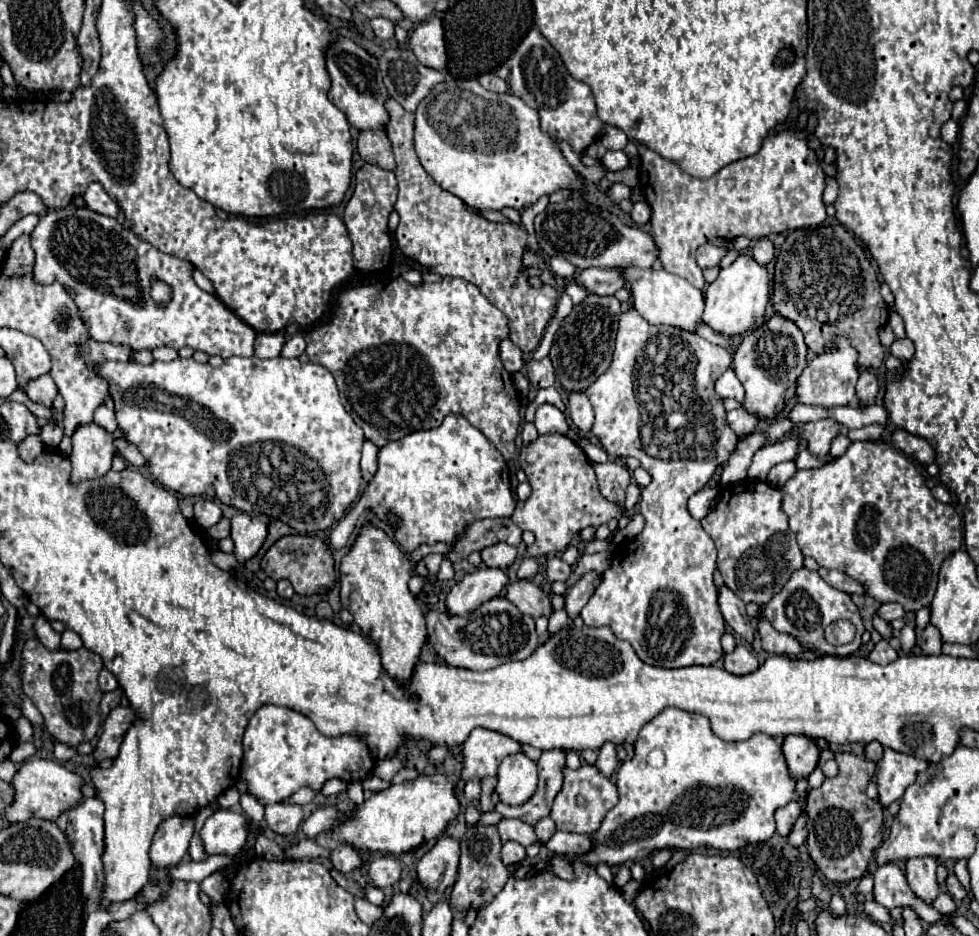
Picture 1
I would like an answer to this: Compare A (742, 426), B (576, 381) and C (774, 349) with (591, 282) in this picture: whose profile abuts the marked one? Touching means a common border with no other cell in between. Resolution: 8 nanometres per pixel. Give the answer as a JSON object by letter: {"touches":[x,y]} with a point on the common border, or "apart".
{"A":"apart","B":{"touches":[599,295]},"C":"apart"}

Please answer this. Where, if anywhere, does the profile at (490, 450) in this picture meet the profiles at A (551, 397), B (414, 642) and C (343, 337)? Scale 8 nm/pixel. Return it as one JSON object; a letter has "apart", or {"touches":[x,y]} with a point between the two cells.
{"A":"apart","B":{"touches":[400,545]},"C":{"touches":[441,424]}}

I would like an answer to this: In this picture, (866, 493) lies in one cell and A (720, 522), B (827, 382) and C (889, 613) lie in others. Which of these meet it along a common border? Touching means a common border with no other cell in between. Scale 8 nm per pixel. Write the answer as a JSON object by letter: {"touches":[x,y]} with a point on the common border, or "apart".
{"A":{"touches":[788,524]},"B":"apart","C":{"touches":[897,603]}}

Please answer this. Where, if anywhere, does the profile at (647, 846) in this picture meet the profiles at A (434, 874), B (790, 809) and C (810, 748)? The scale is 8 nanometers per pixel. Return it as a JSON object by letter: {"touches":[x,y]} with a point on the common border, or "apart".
{"A":"apart","B":{"touches":[776,809]},"C":{"touches":[786,763]}}

